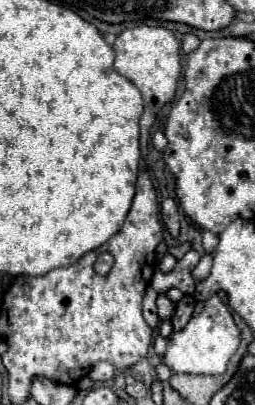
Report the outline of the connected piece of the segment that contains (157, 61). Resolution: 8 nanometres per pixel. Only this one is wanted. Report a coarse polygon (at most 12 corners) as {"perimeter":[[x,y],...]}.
{"perimeter":[[163,27],[125,29],[115,71],[145,101],[141,153],[155,113],[175,97],[179,43]]}

